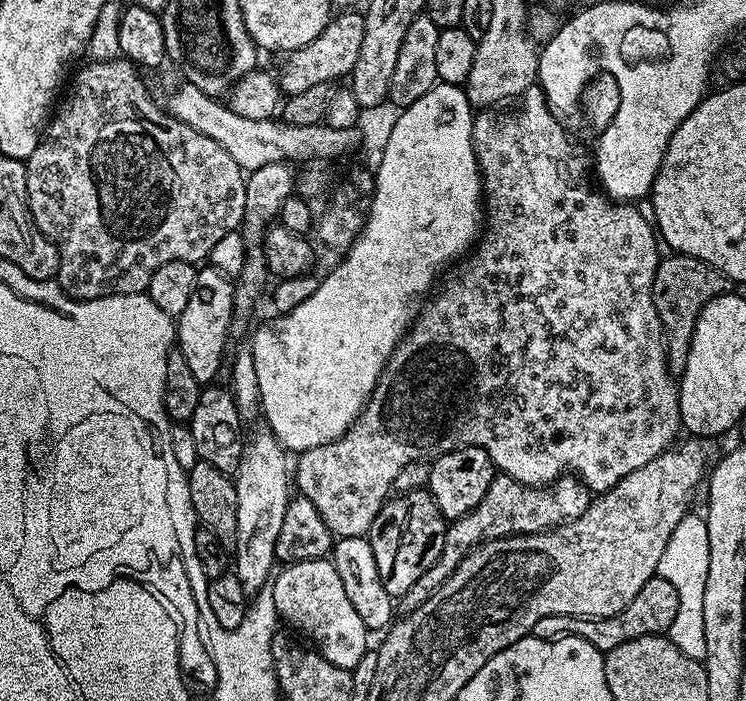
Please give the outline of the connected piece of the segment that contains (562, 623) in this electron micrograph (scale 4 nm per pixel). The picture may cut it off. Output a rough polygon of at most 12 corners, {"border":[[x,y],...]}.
{"border":[[655,575],[626,610],[576,622],[538,618],[531,635],[577,636],[606,654],[661,635],[678,614],[678,590]]}

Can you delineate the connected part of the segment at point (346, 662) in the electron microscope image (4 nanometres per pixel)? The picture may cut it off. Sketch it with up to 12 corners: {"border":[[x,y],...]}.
{"border":[[331,559],[287,565],[276,614],[351,671],[370,630]]}

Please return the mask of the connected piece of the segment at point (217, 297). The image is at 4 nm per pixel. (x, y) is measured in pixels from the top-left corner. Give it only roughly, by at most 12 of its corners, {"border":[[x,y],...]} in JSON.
{"border":[[196,273],[175,321],[178,351],[202,386],[213,383],[234,321],[234,284]]}

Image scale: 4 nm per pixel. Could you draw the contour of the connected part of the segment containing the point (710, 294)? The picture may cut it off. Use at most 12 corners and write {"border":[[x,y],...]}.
{"border":[[668,254],[652,297],[668,369],[683,373],[698,314],[729,291],[719,268]]}

